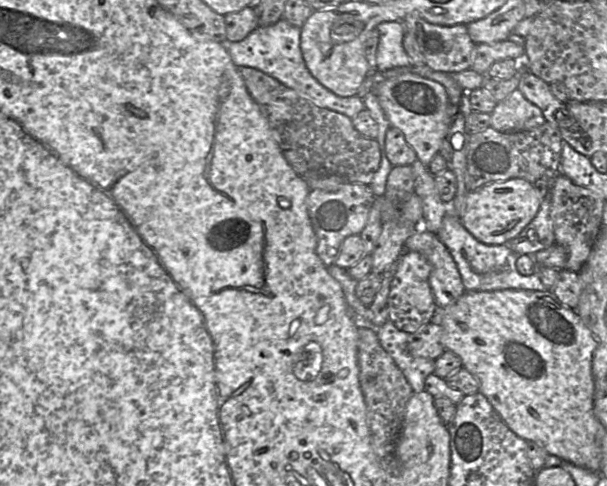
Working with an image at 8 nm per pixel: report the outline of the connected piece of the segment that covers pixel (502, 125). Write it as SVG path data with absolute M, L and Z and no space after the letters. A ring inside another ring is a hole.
M519 89L498 102L490 116L490 126L504 133L531 130L546 122L541 109L528 101Z

